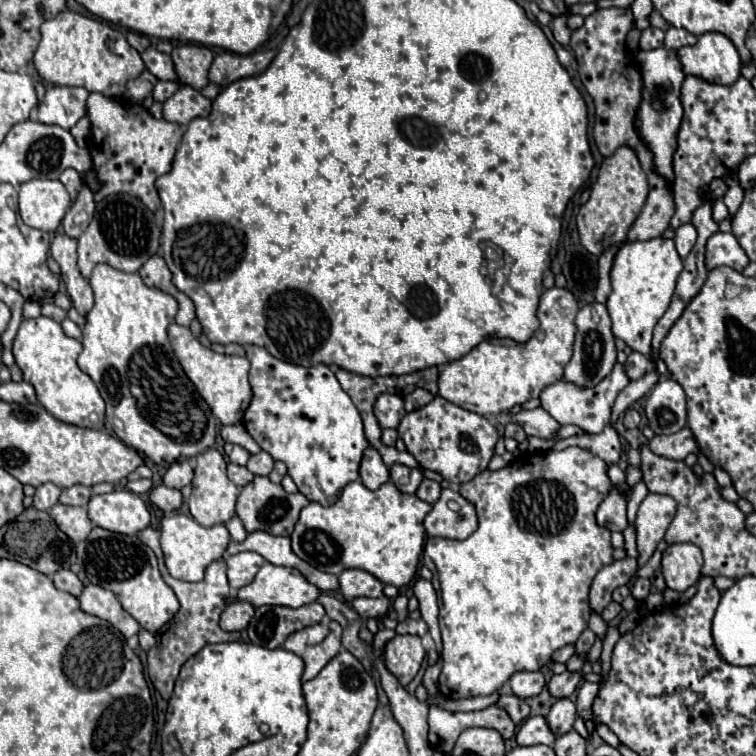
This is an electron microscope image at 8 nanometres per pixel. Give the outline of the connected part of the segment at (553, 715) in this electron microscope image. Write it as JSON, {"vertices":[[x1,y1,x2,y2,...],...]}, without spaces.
{"vertices":[[558,699,552,707,550,707,550,713,546,715,548,719,548,725,550,729,556,733,556,737,568,733,574,725,578,717,578,711,576,711,576,705,570,701,570,699]]}

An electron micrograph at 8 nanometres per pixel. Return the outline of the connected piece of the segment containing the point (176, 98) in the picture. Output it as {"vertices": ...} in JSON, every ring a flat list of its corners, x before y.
{"vertices":[[182,85,166,103,164,119,180,125,188,125,196,117,208,117,212,111,212,101,190,85]]}

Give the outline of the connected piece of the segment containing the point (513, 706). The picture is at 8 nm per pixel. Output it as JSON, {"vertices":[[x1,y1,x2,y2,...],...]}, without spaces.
{"vertices":[[508,685,502,687,502,695,500,695,500,699,498,699,498,705,508,711,508,715,512,717,514,723,522,723,522,721,530,715,528,703,526,703,524,699,516,697,516,695,510,691]]}

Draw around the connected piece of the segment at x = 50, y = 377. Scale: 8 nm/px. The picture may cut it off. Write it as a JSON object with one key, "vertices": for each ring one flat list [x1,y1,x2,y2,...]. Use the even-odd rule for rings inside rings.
{"vertices":[[48,317,24,319,20,323,18,335,14,339,14,357,18,367,24,373,24,381,32,383,36,389,38,401,58,419,68,425,88,427,88,429,104,429,104,399,96,389,96,383,80,371,76,359,82,351,82,343,64,335,62,325],[96,417,96,419,92,419]]}

